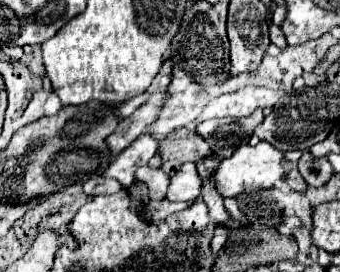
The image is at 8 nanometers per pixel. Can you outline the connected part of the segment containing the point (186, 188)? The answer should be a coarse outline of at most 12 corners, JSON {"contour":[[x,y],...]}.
{"contour":[[185,163],[169,183],[169,201],[201,197],[195,163]]}

